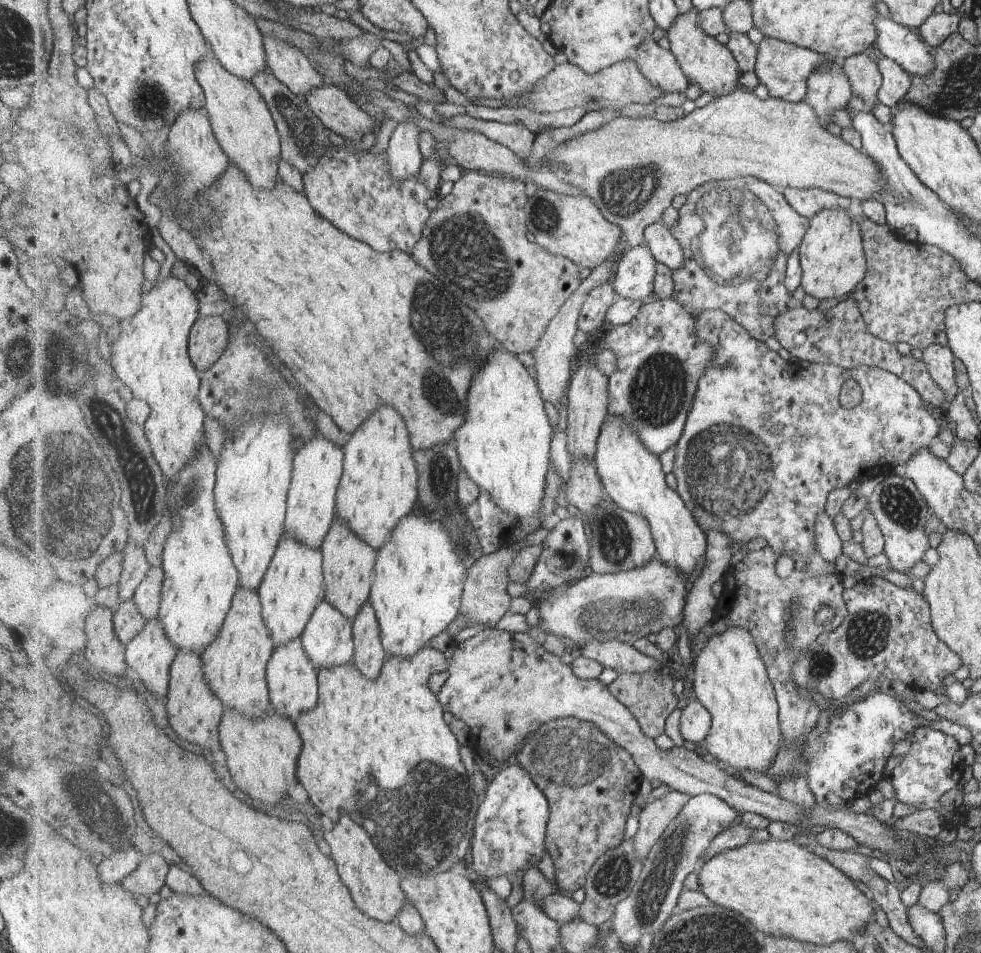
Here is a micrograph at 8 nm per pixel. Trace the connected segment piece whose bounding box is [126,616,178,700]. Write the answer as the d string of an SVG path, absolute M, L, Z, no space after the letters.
M158 616L146 621L139 636L126 646L126 663L145 680L151 690L167 699L170 689L170 670L178 646L168 637L165 625Z

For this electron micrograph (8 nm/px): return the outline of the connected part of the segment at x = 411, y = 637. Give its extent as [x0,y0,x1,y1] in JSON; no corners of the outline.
[370,506,470,659]

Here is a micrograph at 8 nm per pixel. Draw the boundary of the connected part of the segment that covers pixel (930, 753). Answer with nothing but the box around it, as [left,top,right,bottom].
[889,727,965,827]

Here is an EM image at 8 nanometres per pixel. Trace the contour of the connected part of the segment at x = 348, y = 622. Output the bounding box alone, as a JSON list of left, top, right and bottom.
[302,599,356,672]

